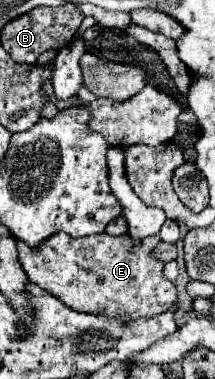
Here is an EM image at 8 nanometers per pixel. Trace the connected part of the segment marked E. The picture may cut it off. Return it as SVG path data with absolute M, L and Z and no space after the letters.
M104 232L84 236L84 238L70 238L68 234L54 234L38 250L30 250L28 246L22 246L22 242L18 242L18 258L30 282L52 292L66 306L78 312L120 316L126 320L140 318L140 316L152 318L152 316L166 312L168 306L172 306L176 300L176 286L162 276L164 264L152 256L152 250L158 242L160 238L156 236L156 238L146 238L146 242L142 242L140 246L130 246L130 238L108 236Z

